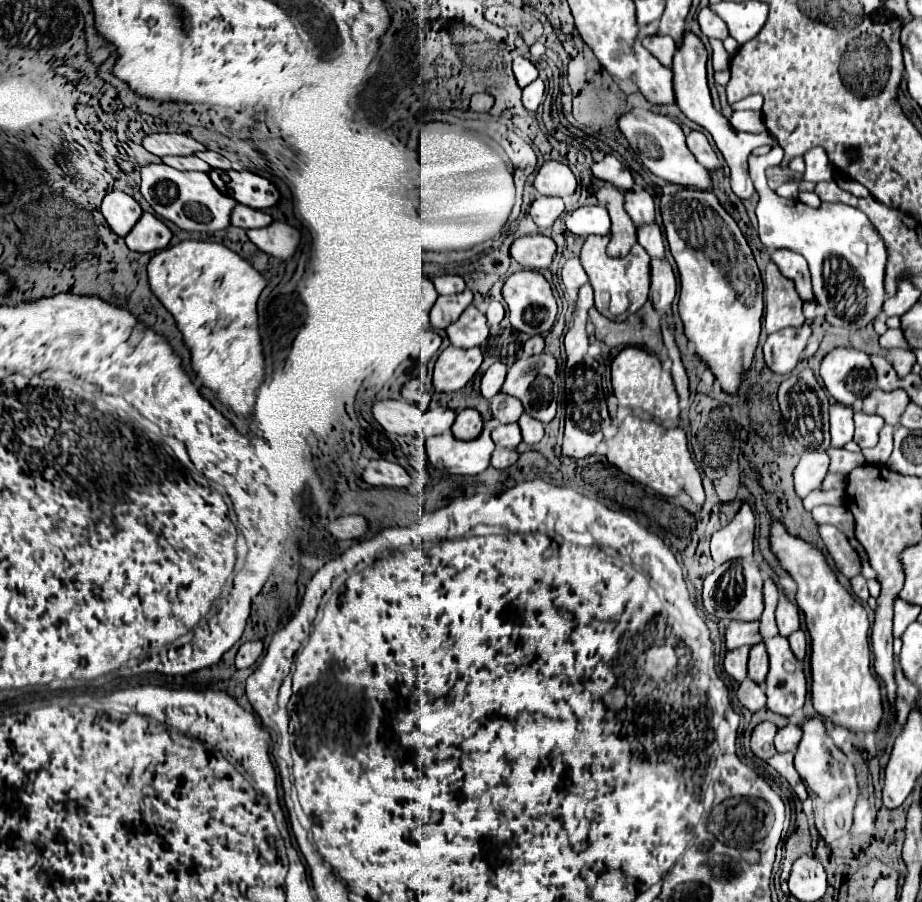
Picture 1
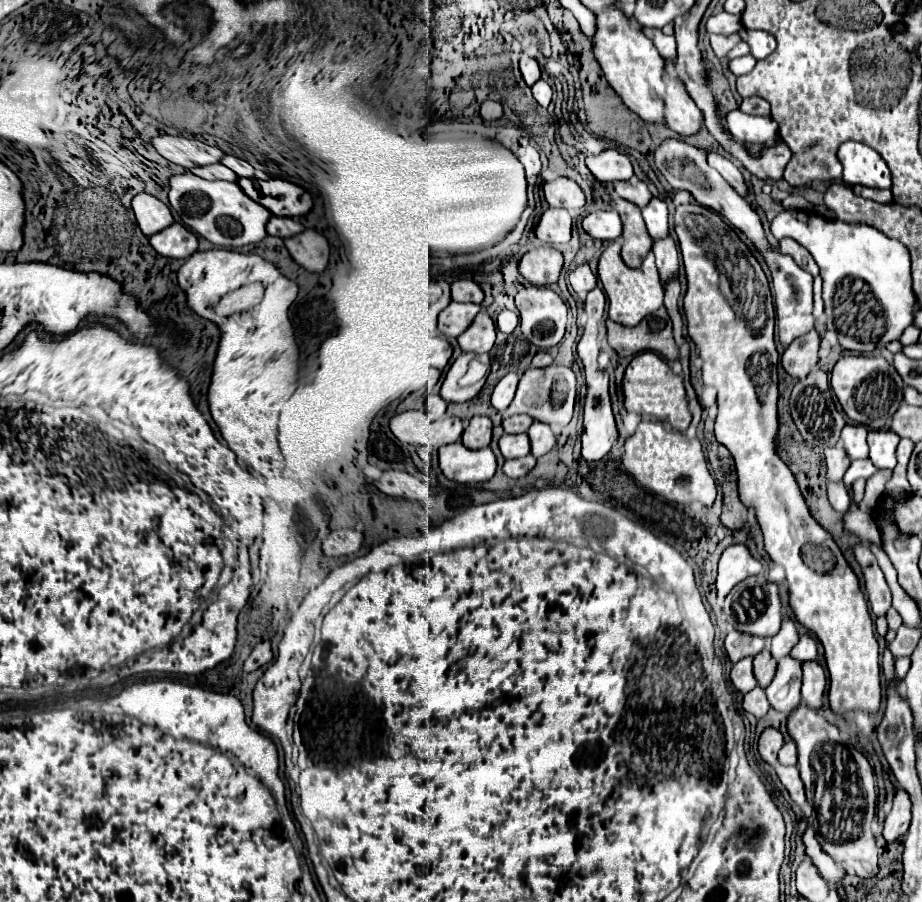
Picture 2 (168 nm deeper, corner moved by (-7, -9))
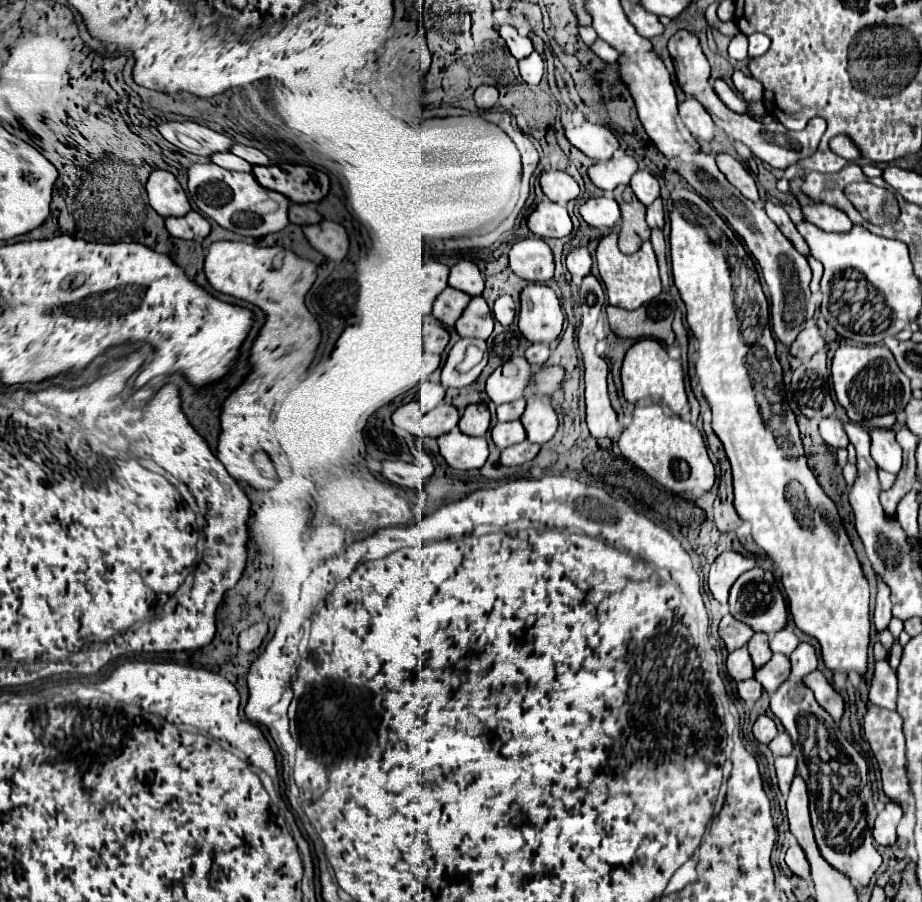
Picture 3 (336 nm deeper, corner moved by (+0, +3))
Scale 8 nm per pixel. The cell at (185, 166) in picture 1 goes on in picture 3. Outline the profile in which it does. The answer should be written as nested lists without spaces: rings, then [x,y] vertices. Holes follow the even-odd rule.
[[[221,152],[217,156],[211,156],[211,160],[213,160],[213,164],[219,164],[221,168],[227,168],[227,170],[239,170],[239,172],[251,172],[253,170],[253,166],[247,160],[235,156],[231,152]]]

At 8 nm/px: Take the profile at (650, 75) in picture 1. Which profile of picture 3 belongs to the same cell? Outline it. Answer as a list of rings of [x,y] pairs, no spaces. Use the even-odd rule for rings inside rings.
[[[685,100],[679,104],[679,116],[687,124],[689,132],[701,140],[713,140],[715,138],[715,124],[707,110],[697,100]]]

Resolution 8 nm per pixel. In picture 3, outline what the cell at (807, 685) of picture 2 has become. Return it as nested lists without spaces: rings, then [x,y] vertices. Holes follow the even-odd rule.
[[[817,670],[817,672],[811,672],[805,680],[803,680],[815,694],[817,702],[831,714],[831,718],[839,724],[841,722],[841,716],[845,712],[845,702],[841,698],[841,694],[827,682],[827,678]]]

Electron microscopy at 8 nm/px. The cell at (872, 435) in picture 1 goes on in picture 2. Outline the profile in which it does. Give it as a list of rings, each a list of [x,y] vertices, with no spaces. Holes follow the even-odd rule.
[[[870,430],[868,432],[868,448],[870,448],[870,460],[874,462],[876,468],[894,468],[896,466],[896,456],[894,450],[898,446],[900,438],[886,430]]]

